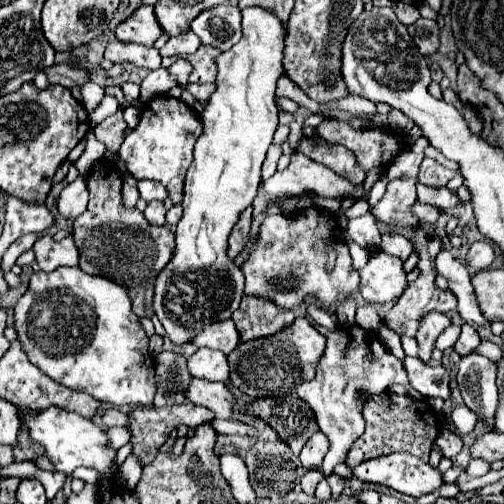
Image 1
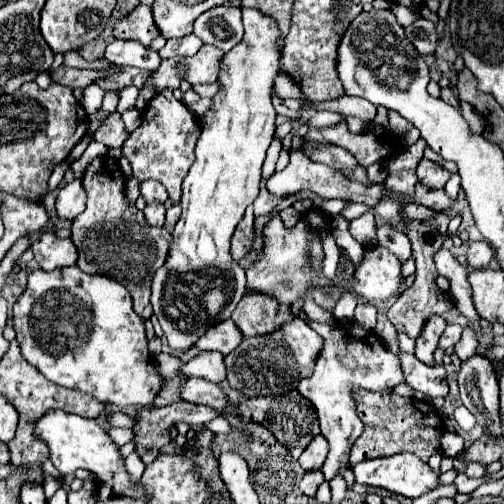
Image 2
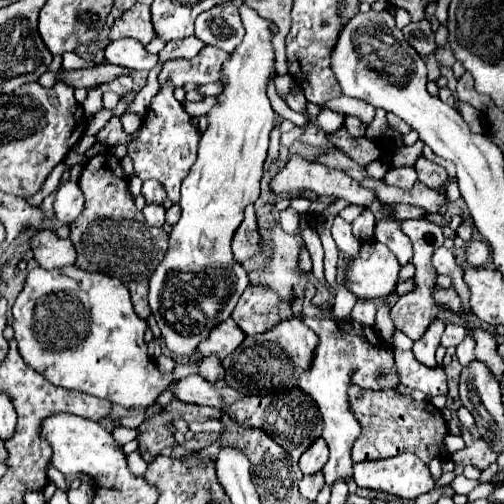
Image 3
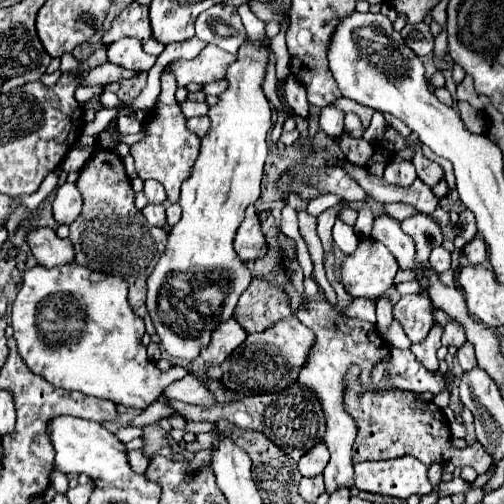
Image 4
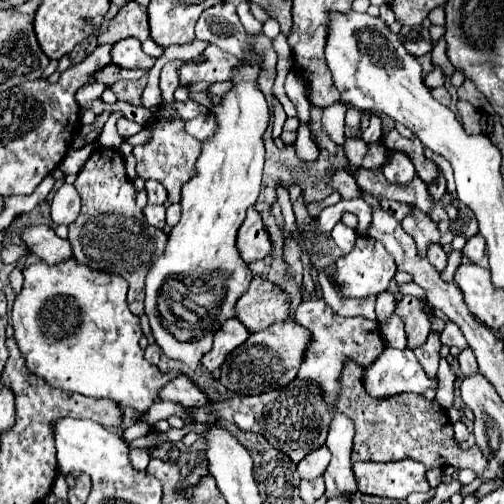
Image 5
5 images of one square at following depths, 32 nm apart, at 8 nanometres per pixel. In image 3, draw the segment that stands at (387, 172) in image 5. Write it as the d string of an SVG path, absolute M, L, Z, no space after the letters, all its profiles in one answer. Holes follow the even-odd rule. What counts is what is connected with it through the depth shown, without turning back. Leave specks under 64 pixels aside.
M390 168L384 182L388 186L396 186L396 188L402 188L402 190L410 190L416 182L416 170L414 168Z

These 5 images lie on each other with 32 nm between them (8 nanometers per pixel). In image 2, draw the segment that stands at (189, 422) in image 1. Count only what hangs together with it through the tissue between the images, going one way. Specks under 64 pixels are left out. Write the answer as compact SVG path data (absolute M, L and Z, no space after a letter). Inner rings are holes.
M176 402L166 408L140 408L136 412L134 430L134 444L136 454L142 458L144 464L150 464L164 444L170 442L170 432L178 422L186 422L188 426L206 424L218 414L212 408L196 406L188 402Z

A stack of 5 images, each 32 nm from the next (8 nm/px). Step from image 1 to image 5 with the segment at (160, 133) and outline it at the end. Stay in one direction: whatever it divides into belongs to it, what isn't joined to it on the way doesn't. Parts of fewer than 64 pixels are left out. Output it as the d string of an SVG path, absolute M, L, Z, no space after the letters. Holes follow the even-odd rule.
M172 60L162 68L162 74L160 74L160 90L162 90L162 100L164 100L160 104L160 110L164 110L168 118L156 118L156 122L150 128L152 138L146 144L134 146L132 150L132 156L136 158L138 176L144 180L150 180L150 178L158 180L168 190L170 202L180 202L180 188L184 182L188 182L194 176L194 164L196 164L196 158L200 156L200 142L184 130L184 120L170 106L174 102L174 90L178 88L176 70L180 64L182 64L180 60Z

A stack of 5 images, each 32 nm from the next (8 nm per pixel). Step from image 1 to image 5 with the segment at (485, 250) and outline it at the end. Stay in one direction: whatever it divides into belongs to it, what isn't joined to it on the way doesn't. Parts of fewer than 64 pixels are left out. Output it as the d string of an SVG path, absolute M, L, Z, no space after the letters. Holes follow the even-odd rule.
M480 234L472 236L472 238L466 242L466 246L462 248L462 254L464 254L470 262L480 264L480 262L484 260L484 256L486 256L486 252L484 252L484 238L482 238Z

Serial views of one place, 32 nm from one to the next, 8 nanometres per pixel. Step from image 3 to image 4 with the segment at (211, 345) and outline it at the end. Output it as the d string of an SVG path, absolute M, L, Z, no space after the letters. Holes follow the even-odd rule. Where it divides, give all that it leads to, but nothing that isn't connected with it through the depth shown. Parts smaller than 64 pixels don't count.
M230 318L226 322L222 322L214 332L212 332L212 340L210 344L206 344L200 352L200 358L198 362L210 362L214 366L222 364L222 360L234 350L238 348L246 338L246 332L242 330L242 326Z

